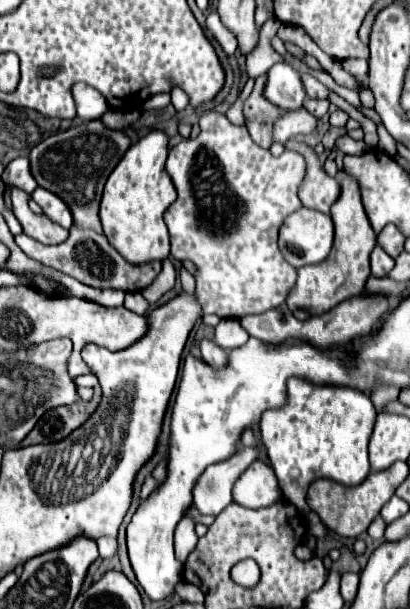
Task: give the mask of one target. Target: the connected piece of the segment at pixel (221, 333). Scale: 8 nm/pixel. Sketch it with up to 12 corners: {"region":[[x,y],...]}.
{"region":[[220,320],[214,342],[224,350],[246,344],[238,320]]}

